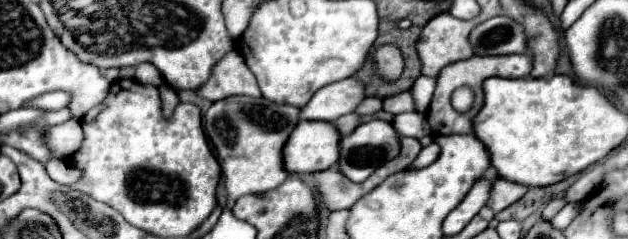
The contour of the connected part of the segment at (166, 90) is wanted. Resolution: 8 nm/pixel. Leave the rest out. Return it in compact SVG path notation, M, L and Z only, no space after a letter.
M167 83L159 86L159 89L161 98L163 99L163 115L165 115L165 117L172 117L175 107L180 102L179 96L175 89Z

